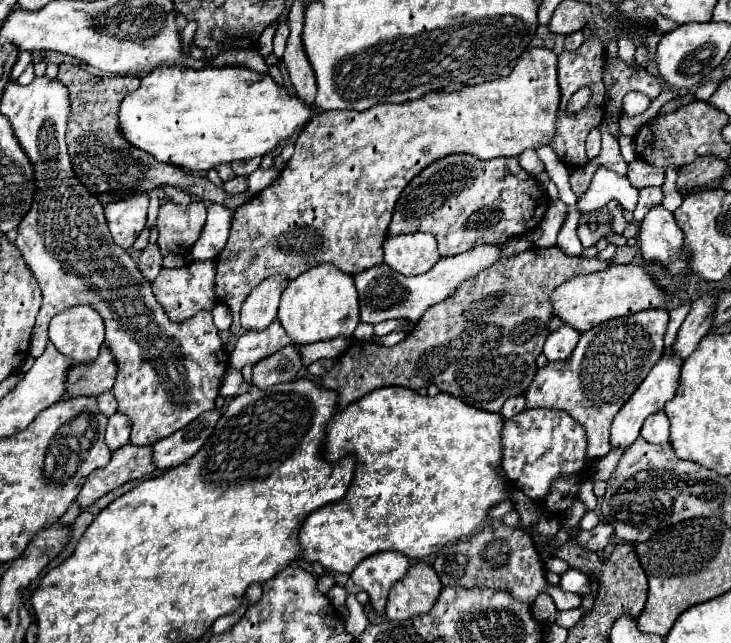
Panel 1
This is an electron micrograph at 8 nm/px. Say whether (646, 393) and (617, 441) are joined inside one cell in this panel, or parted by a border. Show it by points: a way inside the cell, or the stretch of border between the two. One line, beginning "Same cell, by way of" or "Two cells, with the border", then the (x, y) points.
Same cell, by way of (633, 420)

